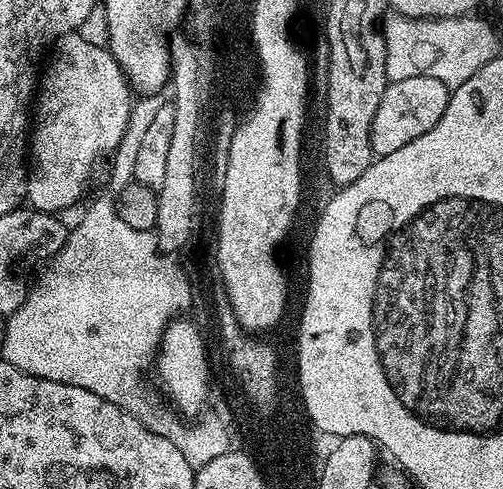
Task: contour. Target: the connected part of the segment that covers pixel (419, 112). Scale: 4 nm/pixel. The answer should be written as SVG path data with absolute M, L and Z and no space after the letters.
M426 75L390 82L371 121L371 145L374 156L395 153L395 149L403 149L403 145L415 141L415 137L423 137L423 133L427 133L427 129L431 129L431 125L435 125L435 121L443 117L450 94L450 87L443 85L443 81Z

